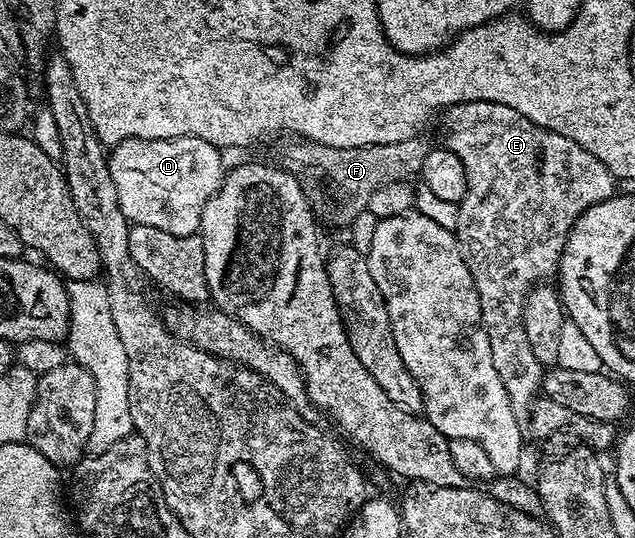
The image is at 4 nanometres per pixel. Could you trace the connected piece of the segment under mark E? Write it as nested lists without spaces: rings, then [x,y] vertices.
[[[462,102],[456,106],[446,107],[442,111],[441,117],[443,117],[443,130],[447,133],[445,146],[456,153],[457,159],[461,160],[467,181],[464,198],[457,204],[459,215],[453,233],[455,239],[459,241],[459,251],[473,276],[477,296],[481,300],[481,320],[485,332],[489,336],[489,352],[493,352],[493,368],[497,368],[497,376],[501,376],[501,384],[505,384],[505,392],[509,392],[509,400],[513,404],[513,408],[517,412],[527,412],[530,411],[535,399],[540,397],[545,367],[538,362],[537,356],[533,356],[533,348],[529,348],[529,339],[525,336],[525,324],[523,323],[523,302],[533,284],[543,284],[556,277],[559,260],[563,255],[563,248],[573,224],[585,211],[593,208],[593,204],[601,204],[605,200],[615,197],[617,179],[609,172],[609,168],[605,168],[605,164],[601,164],[601,160],[597,160],[597,156],[593,156],[593,152],[589,152],[585,148],[581,148],[581,144],[569,140],[569,136],[561,136],[557,132],[533,124],[533,120],[521,116],[521,112],[517,112],[517,108],[505,108],[505,104],[496,102]]]

